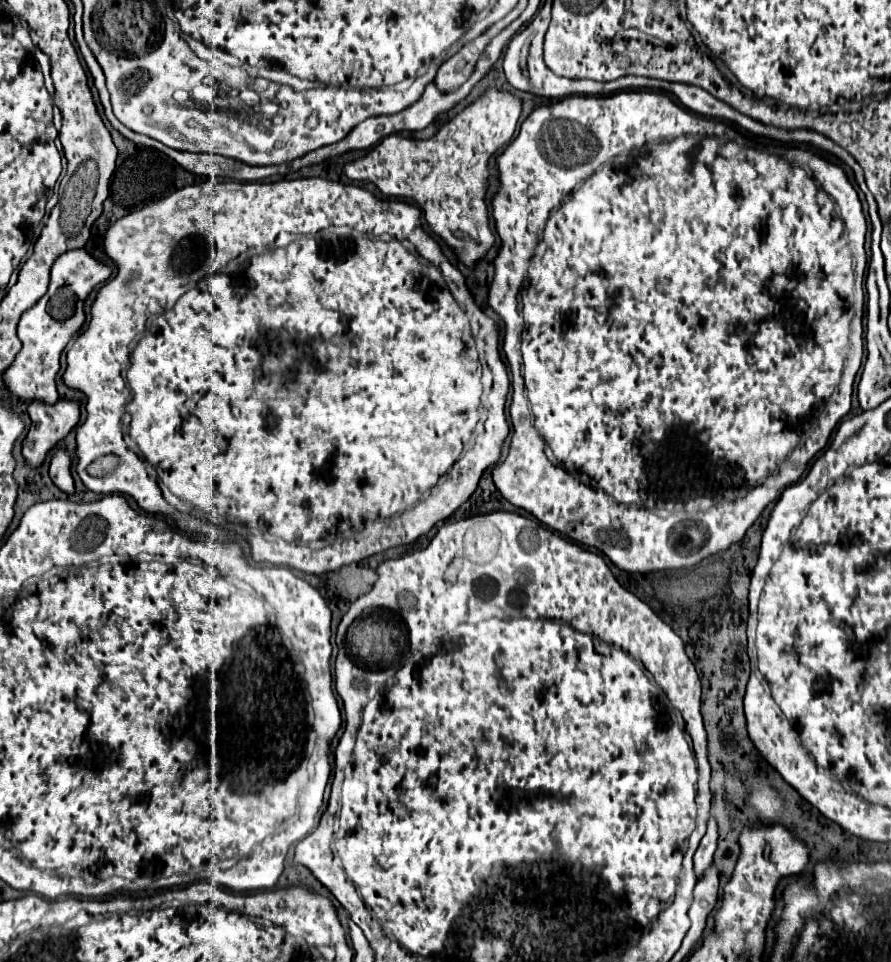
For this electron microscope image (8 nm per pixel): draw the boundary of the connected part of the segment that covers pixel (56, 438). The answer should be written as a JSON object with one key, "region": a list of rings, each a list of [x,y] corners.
{"region":[[[59,400],[53,406],[39,402],[29,404],[31,428],[23,440],[23,458],[27,468],[39,468],[47,454],[75,428],[79,422],[79,404]]]}

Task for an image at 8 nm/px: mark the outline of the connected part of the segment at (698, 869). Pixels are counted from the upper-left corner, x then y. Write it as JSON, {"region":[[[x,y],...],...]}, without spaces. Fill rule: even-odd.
{"region":[[[711,818],[709,824],[707,824],[707,832],[693,856],[693,868],[695,868],[695,874],[697,874],[697,880],[703,878],[705,870],[713,864],[713,852],[717,848],[717,822]]]}

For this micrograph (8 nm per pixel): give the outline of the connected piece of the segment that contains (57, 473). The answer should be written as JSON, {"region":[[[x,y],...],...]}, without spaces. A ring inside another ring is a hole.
{"region":[[[57,450],[51,458],[51,466],[49,466],[49,474],[53,484],[65,492],[65,494],[73,494],[75,486],[73,486],[73,476],[71,476],[71,460],[63,450]]]}

